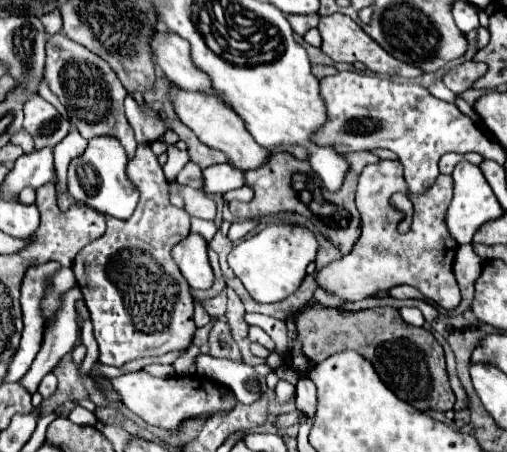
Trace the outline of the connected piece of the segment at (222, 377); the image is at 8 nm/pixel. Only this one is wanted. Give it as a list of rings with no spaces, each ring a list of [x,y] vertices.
[[[200,354],[196,362],[200,376],[228,386],[242,404],[254,404],[266,390],[264,376],[256,374],[256,370],[244,362],[214,358],[206,354]]]

